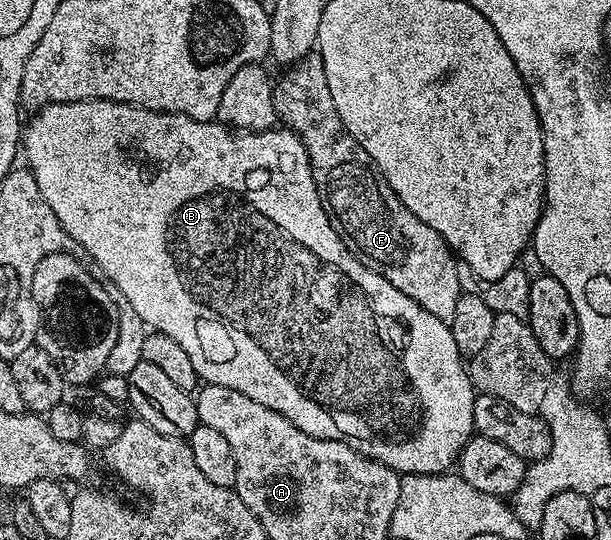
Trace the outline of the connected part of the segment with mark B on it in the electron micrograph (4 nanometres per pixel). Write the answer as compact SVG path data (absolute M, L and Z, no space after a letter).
M81 100L80 102L50 104L47 108L37 109L31 116L34 117L31 118L30 124L28 120L24 128L24 164L36 178L36 186L40 190L44 202L48 202L48 206L52 206L52 214L56 214L56 218L62 223L66 233L74 239L75 245L79 249L82 247L98 263L99 270L118 287L118 290L116 289L117 295L119 297L122 295L127 300L125 303L128 307L136 310L139 321L147 329L168 334L168 338L173 338L175 342L180 342L180 346L184 346L184 354L188 354L188 358L192 358L192 366L196 366L199 377L205 383L228 386L228 390L240 390L240 394L252 398L252 402L260 402L260 406L268 406L268 410L276 410L280 414L284 414L284 418L288 418L288 422L292 422L292 426L296 426L296 430L304 430L304 434L312 434L312 438L342 440L348 446L352 446L352 450L356 450L373 460L379 460L381 464L399 474L436 474L441 476L449 473L457 465L459 452L469 442L471 436L475 435L474 398L476 389L474 383L470 381L470 373L460 350L456 350L456 338L452 338L450 325L447 321L436 318L436 314L428 314L428 310L424 310L424 306L412 302L412 298L408 298L408 294L400 294L400 290L396 290L396 286L392 286L392 282L388 282L384 278L380 278L380 274L368 270L368 266L364 266L364 262L360 262L350 253L348 246L340 238L340 234L336 234L332 222L326 217L326 211L320 202L320 194L316 190L316 182L310 169L308 150L295 132L278 126L268 132L235 134L222 122L193 120L184 114L172 114L171 112L153 112L147 108L138 108L134 104L121 104L115 100Z

